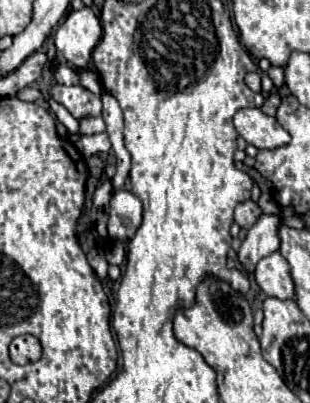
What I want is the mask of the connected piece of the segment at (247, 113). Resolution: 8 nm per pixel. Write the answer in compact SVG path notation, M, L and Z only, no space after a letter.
M241 108L233 124L241 138L245 138L249 144L257 148L279 148L285 146L291 138L289 134L279 126L279 122L273 116L267 116L259 108Z

